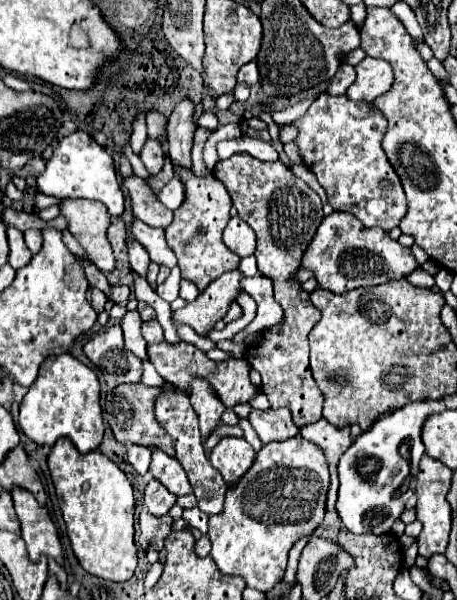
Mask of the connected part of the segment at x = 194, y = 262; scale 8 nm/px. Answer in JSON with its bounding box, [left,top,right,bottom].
[166,165,240,291]

